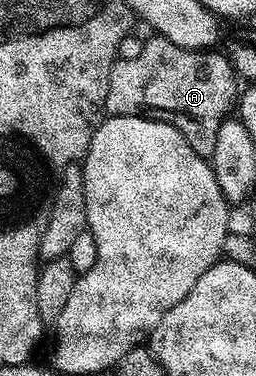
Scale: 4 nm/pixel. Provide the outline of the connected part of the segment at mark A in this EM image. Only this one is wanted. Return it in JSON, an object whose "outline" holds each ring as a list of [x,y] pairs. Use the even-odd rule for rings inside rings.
{"outline":[[[149,37],[144,39],[144,46],[138,57],[132,60],[118,58],[109,67],[104,113],[116,116],[140,115],[144,112],[156,122],[174,126],[200,158],[212,159],[223,115],[229,112],[224,110],[229,110],[232,106],[234,109],[235,99],[239,94],[239,78],[233,65],[224,53],[188,50],[179,48],[179,44],[171,44],[171,40],[166,38]]]}

